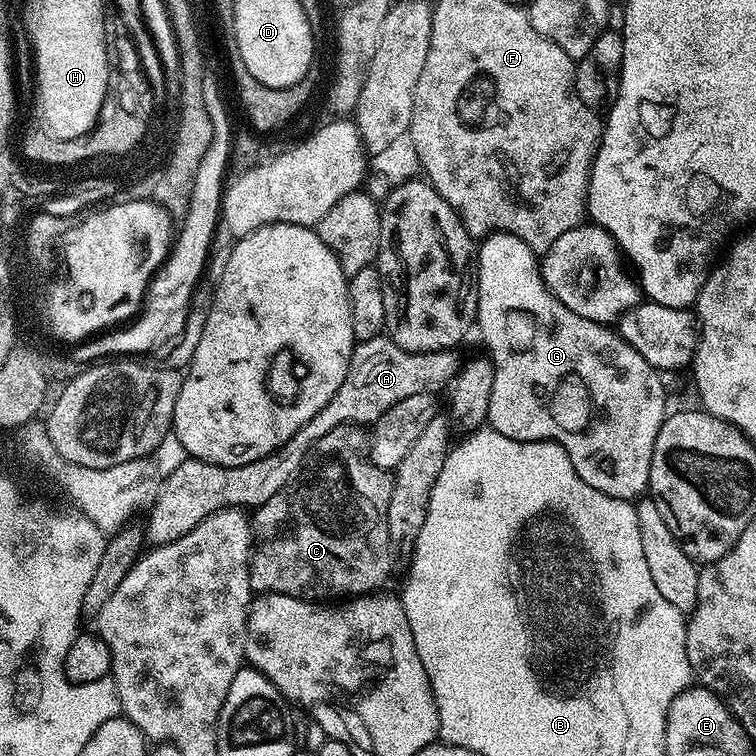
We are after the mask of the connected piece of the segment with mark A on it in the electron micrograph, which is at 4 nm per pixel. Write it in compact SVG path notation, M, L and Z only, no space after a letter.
M381 334L361 340L352 350L350 366L346 370L346 378L342 378L342 386L290 438L281 448L266 454L266 458L258 458L254 462L246 462L242 466L222 466L211 464L205 460L186 458L182 466L162 482L155 500L150 505L148 524L146 523L146 540L149 545L168 544L171 540L182 538L196 524L201 524L210 514L221 512L223 508L241 508L255 510L261 504L270 502L278 490L289 487L295 481L306 457L315 449L316 443L323 436L328 436L335 428L345 426L371 426L376 419L390 406L402 402L402 398L411 398L414 394L432 392L444 382L451 381L460 367L461 357L446 352L411 352L398 346L387 335Z

